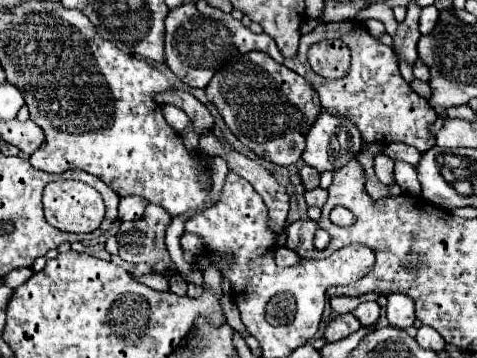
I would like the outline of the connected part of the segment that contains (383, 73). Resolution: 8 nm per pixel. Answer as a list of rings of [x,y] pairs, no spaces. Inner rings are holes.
[[[321,22],[309,34],[301,36],[299,54],[287,60],[285,66],[293,72],[299,72],[305,80],[309,80],[309,84],[313,84],[313,88],[321,98],[321,106],[325,110],[351,118],[365,142],[379,142],[379,144],[403,142],[403,144],[415,146],[419,152],[427,152],[429,148],[435,146],[435,136],[427,130],[427,126],[437,120],[435,110],[429,106],[425,98],[417,96],[409,88],[409,84],[403,80],[403,76],[399,74],[397,56],[393,48],[373,38],[363,24],[359,22],[323,24]],[[325,38],[343,38],[343,42],[351,50],[351,70],[343,80],[325,80],[325,78],[319,78],[319,74],[315,74],[313,70],[309,70],[307,50],[311,44],[321,42]]]

